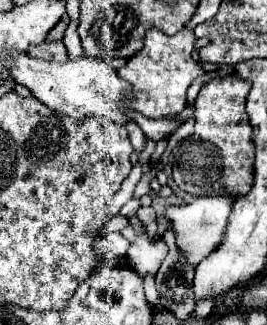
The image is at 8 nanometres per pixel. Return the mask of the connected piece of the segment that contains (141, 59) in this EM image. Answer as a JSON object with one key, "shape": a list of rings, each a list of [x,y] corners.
{"shape":[[[150,30],[146,34],[144,48],[134,54],[118,70],[120,78],[124,78],[134,88],[134,110],[148,116],[148,118],[166,118],[176,116],[186,108],[186,90],[192,84],[192,80],[200,74],[204,74],[202,66],[194,60],[194,42],[196,36],[190,30],[182,30],[174,36],[162,34],[160,30]]]}

